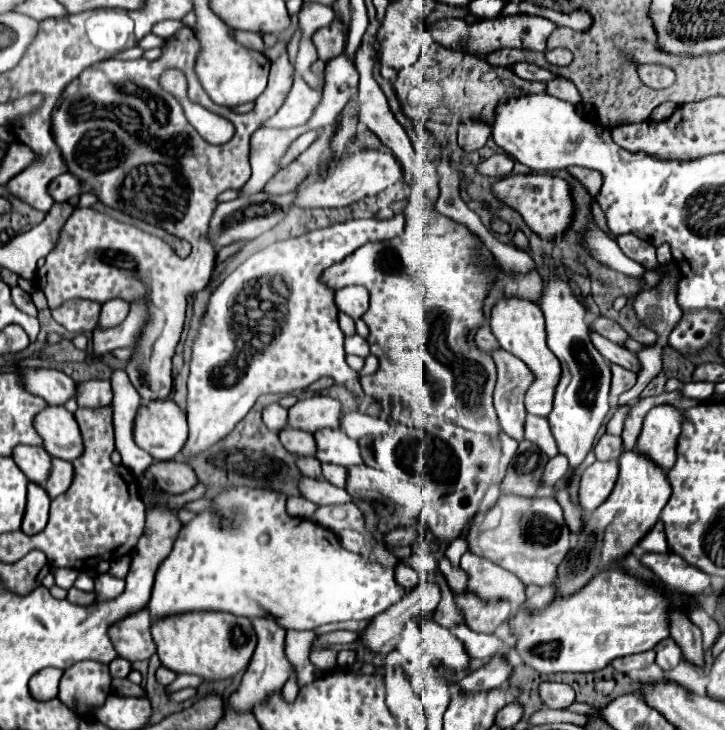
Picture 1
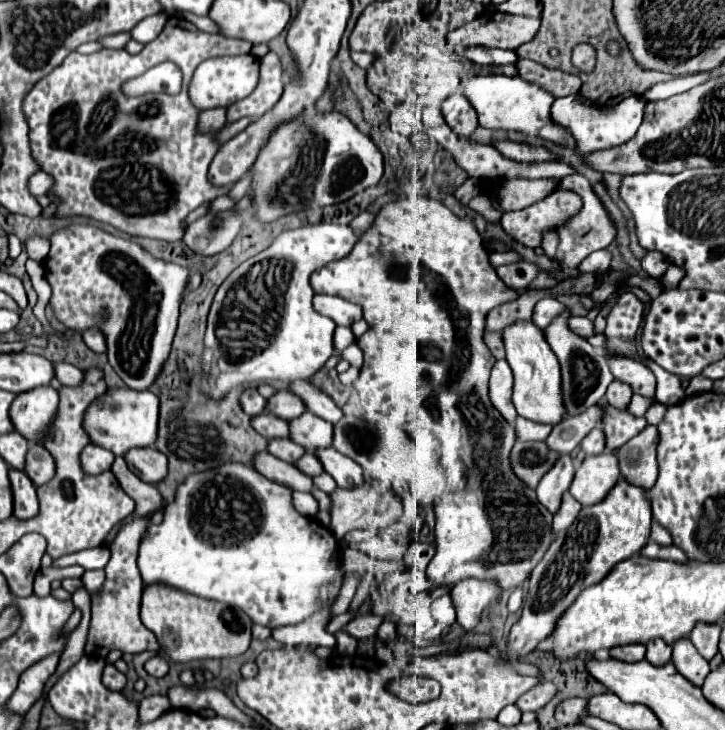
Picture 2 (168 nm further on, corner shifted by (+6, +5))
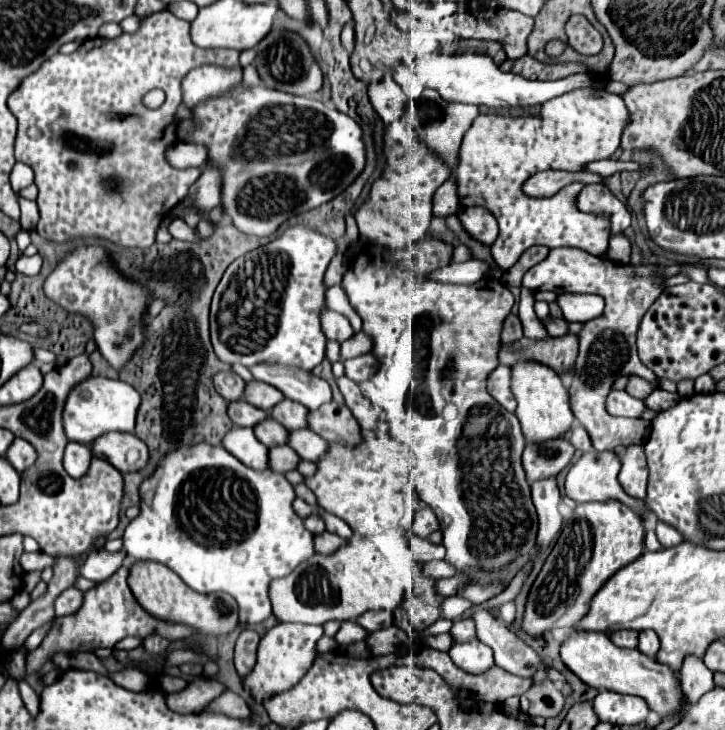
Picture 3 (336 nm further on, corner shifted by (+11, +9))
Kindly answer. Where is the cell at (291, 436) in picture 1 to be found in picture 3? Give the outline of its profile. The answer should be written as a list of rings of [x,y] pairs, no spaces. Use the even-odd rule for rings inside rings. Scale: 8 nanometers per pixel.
[[[245,400],[229,402],[227,414],[235,426],[249,426],[253,428],[257,422],[261,422],[267,414],[263,410],[257,410],[255,406],[249,406]]]

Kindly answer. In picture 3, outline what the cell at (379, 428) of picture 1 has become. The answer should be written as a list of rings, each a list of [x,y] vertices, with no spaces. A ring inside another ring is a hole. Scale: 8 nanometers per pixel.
[[[255,364],[249,368],[249,372],[255,380],[281,390],[285,398],[301,402],[307,410],[317,410],[317,406],[331,400],[329,384],[301,368],[283,364]]]

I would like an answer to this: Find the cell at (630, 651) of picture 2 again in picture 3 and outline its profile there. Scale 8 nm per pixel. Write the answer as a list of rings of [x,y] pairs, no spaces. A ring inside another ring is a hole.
[[[617,630],[611,634],[611,640],[621,648],[637,648],[637,636],[637,630]]]

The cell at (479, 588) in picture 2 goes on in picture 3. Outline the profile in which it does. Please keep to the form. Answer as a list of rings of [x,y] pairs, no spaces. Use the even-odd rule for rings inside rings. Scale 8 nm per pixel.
[[[473,610],[471,616],[477,624],[477,640],[493,648],[495,664],[521,678],[531,678],[539,662],[537,652],[487,610]]]

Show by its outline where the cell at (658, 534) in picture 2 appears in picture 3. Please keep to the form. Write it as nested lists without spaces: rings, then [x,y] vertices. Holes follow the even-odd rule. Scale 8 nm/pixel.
[[[657,522],[655,532],[657,532],[657,538],[659,538],[659,542],[661,542],[663,548],[671,548],[671,546],[677,546],[677,544],[683,542],[681,532],[677,532],[673,526],[669,526],[665,522]]]

